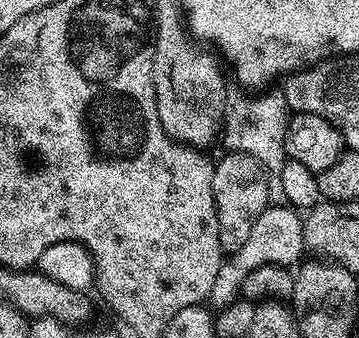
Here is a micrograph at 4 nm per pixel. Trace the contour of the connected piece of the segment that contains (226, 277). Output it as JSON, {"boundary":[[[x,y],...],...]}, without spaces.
{"boundary":[[[287,205],[282,206],[266,207],[265,212],[255,221],[255,225],[251,229],[251,237],[247,237],[247,242],[222,262],[219,273],[215,276],[215,285],[211,285],[211,293],[208,298],[208,302],[214,303],[215,308],[222,309],[240,296],[243,277],[247,277],[247,273],[255,273],[255,269],[259,269],[263,265],[292,268],[302,262],[301,254],[306,254],[307,251],[305,224],[302,216],[296,210]]]}

